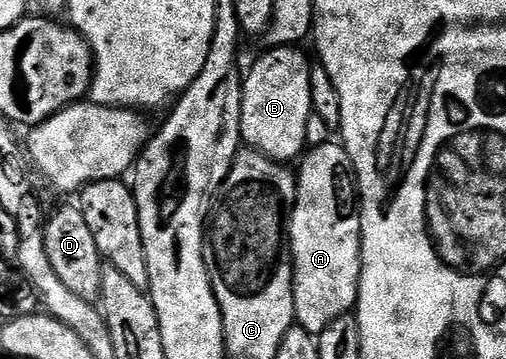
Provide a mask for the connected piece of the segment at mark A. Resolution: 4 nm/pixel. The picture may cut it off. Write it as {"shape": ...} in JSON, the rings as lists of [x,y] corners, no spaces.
{"shape":[[[330,141],[319,145],[318,147],[309,147],[299,166],[301,171],[296,172],[297,177],[297,200],[293,206],[292,212],[287,224],[287,238],[289,241],[289,250],[293,256],[293,296],[295,297],[295,323],[296,326],[302,327],[307,333],[315,337],[331,325],[339,317],[350,314],[357,306],[357,294],[359,293],[359,281],[361,280],[361,208],[359,206],[359,192],[357,190],[357,181],[353,174],[353,162],[344,146],[340,142]]]}

